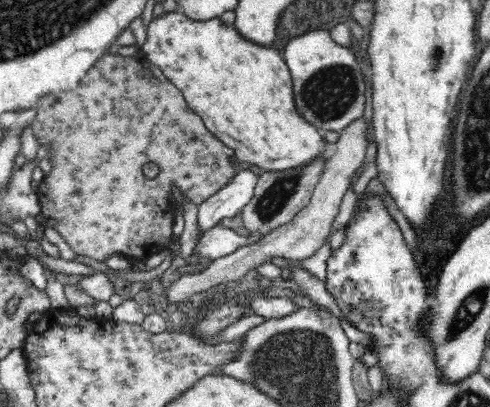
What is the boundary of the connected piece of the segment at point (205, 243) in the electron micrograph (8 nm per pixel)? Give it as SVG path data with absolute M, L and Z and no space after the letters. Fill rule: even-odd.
M218 221L216 225L212 225L209 230L204 231L204 235L199 239L197 255L199 260L207 263L236 251L238 247L259 240L261 239L259 239L258 235L239 235Z

